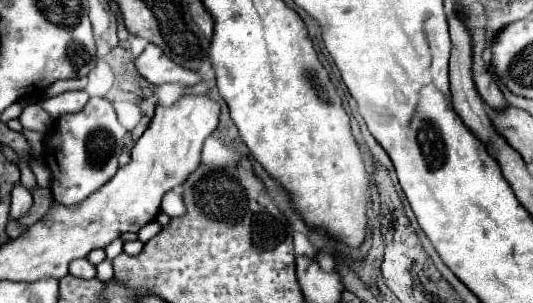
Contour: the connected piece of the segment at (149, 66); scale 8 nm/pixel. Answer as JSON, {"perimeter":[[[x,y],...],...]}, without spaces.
{"perimeter":[[[146,45],[146,49],[136,59],[136,69],[152,85],[182,83],[182,85],[190,87],[200,81],[198,73],[182,69],[180,65],[174,65],[174,61],[170,61],[162,53],[162,49],[158,49],[156,45]]]}

